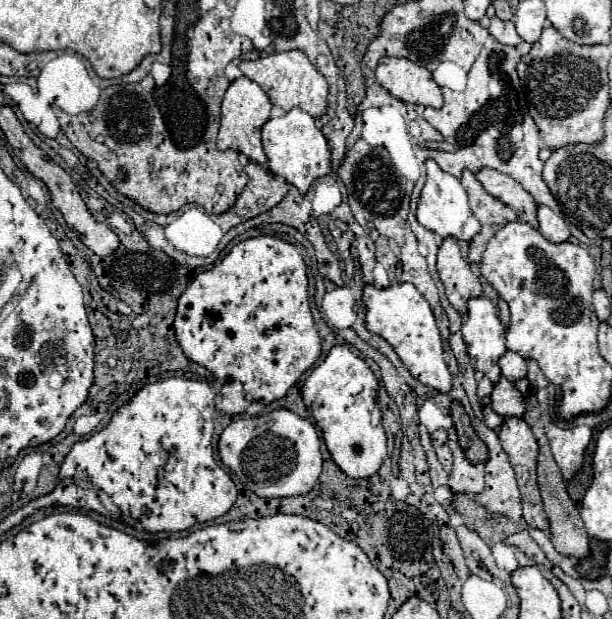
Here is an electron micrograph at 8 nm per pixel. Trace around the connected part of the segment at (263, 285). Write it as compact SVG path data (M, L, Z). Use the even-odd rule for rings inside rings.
M274 236L248 238L236 244L214 268L200 272L182 292L174 330L186 358L208 368L222 384L222 400L216 406L220 412L240 414L254 400L274 402L282 398L320 356L320 336L310 312L304 258L296 246Z

